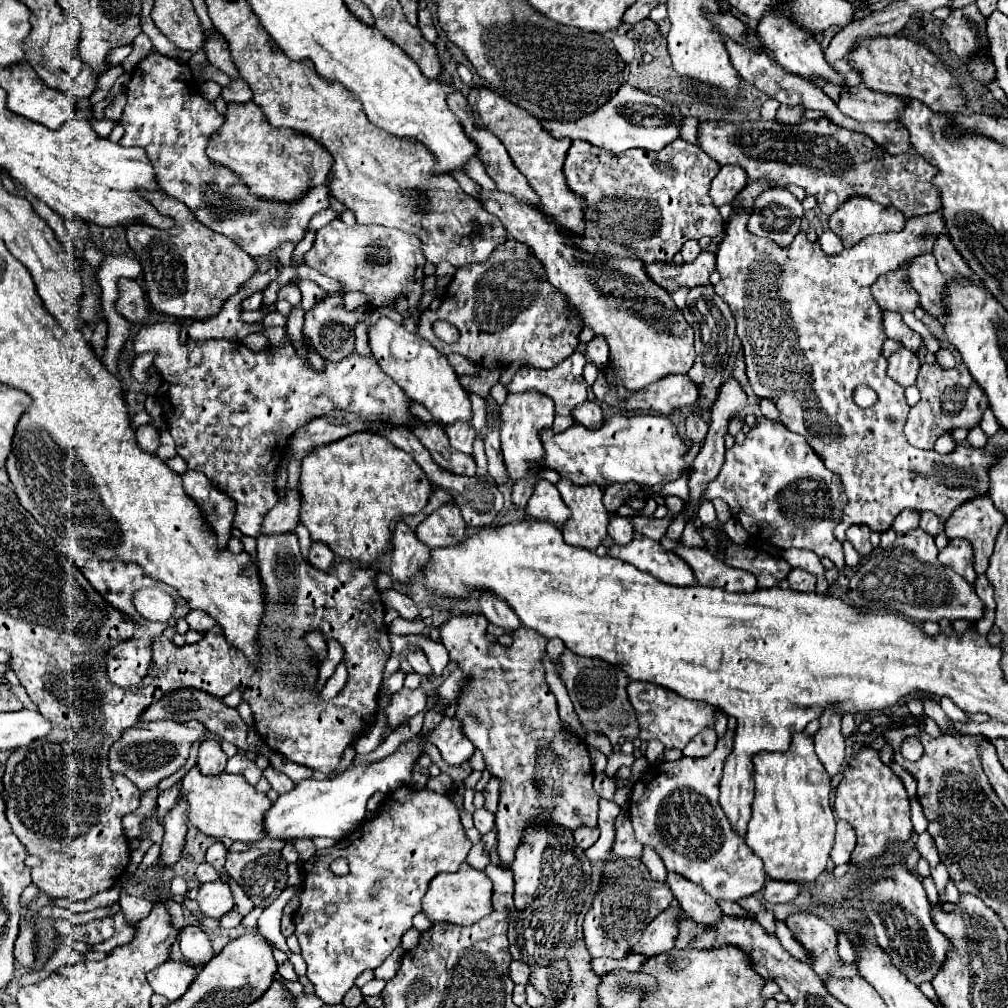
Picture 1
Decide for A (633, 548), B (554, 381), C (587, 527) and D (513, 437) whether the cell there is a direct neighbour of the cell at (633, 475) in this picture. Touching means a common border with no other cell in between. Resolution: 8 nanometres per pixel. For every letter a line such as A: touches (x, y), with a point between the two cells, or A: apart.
A: apart
B: touches (561, 431)
C: touches (579, 485)
D: touches (542, 444)

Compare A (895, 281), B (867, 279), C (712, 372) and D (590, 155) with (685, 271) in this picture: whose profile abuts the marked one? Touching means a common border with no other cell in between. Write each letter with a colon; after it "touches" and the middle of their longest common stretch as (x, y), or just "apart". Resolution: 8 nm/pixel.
A: apart
B: touches (717, 249)
C: touches (700, 284)
D: touches (658, 262)

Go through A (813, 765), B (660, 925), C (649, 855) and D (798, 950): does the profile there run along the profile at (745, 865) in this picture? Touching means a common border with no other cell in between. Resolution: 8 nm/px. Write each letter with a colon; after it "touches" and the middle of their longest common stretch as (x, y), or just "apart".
A: touches (755, 855)
B: apart
C: touches (658, 856)
D: apart

